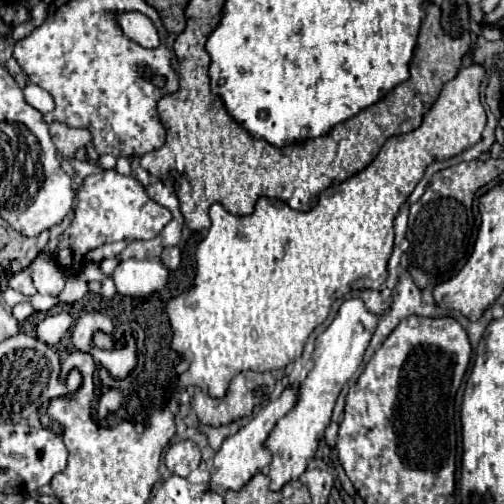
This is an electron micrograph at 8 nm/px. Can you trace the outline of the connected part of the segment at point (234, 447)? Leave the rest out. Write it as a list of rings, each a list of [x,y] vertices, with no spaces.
[[[289,385],[277,399],[269,401],[245,427],[241,427],[233,437],[223,441],[221,449],[217,451],[217,455],[213,459],[213,469],[211,469],[211,485],[219,487],[217,491],[241,489],[257,471],[261,471],[263,467],[267,467],[271,463],[271,451],[265,447],[265,441],[267,441],[271,429],[275,427],[275,423],[295,407],[297,395],[299,395],[299,389]]]

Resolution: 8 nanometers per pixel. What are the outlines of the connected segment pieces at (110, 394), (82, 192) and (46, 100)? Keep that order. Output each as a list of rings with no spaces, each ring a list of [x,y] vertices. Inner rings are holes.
[[[109,389],[101,395],[99,399],[99,407],[97,407],[97,415],[99,417],[107,417],[109,413],[117,411],[121,405],[121,391],[119,389]]]
[[[117,171],[93,173],[83,179],[77,191],[73,221],[63,231],[63,237],[53,251],[53,259],[69,275],[79,275],[91,263],[87,259],[89,251],[105,243],[135,239],[133,233],[137,233],[137,239],[153,239],[169,221],[171,213],[159,203],[155,203],[135,177],[123,177]]]
[[[27,83],[27,87],[23,89],[23,93],[25,93],[25,101],[31,107],[35,107],[37,111],[41,111],[41,113],[49,113],[55,107],[53,97],[47,91],[43,91],[41,87],[33,85],[33,83]]]

